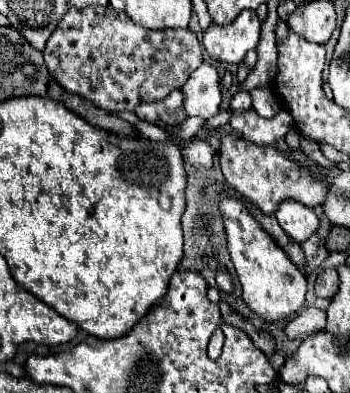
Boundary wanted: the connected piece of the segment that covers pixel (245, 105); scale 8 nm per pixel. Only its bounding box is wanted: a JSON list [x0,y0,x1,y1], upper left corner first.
[230,91,252,111]

